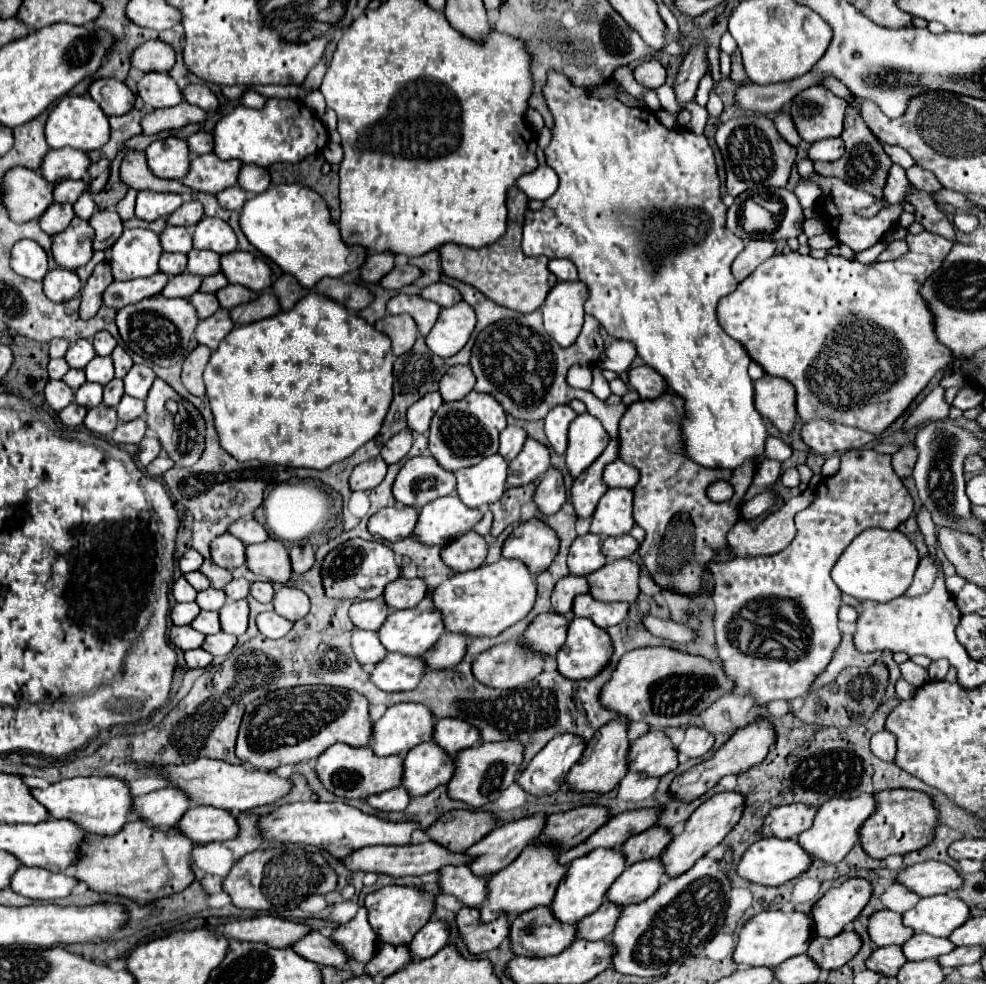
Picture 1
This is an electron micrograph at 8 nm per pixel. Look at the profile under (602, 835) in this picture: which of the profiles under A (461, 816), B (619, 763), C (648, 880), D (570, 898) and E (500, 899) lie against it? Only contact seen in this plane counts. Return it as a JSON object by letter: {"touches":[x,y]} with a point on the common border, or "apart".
{"A":"apart","B":"apart","C":"apart","D":{"touches":[592,851]},"E":{"touches":[559,862]}}

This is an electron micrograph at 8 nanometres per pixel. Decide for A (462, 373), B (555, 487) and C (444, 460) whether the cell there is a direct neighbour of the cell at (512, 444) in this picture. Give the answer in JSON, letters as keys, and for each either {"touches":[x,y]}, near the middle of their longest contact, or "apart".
{"A":"apart","B":"apart","C":{"touches":[498,438]}}

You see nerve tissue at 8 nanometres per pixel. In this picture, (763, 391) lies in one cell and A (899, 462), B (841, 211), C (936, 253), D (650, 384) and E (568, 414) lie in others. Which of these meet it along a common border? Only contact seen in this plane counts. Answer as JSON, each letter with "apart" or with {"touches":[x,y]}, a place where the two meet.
{"A":"apart","B":"apart","C":{"touches":[791,385]},"D":"apart","E":"apart"}

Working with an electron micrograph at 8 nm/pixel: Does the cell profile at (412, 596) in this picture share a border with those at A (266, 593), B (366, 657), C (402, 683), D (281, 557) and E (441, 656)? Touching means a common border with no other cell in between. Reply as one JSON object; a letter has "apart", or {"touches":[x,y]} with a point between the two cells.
{"A":"apart","B":"apart","C":"apart","D":"apart","E":"apart"}

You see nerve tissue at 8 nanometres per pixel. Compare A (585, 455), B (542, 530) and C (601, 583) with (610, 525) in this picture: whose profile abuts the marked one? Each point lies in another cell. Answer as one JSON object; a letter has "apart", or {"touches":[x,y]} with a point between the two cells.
{"A":"apart","B":"apart","C":"apart"}

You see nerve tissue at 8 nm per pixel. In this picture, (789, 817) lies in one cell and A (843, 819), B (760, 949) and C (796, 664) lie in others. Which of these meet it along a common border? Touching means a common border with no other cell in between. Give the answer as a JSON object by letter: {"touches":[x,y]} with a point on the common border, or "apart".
{"A":{"touches":[810,825]},"B":"apart","C":"apart"}

